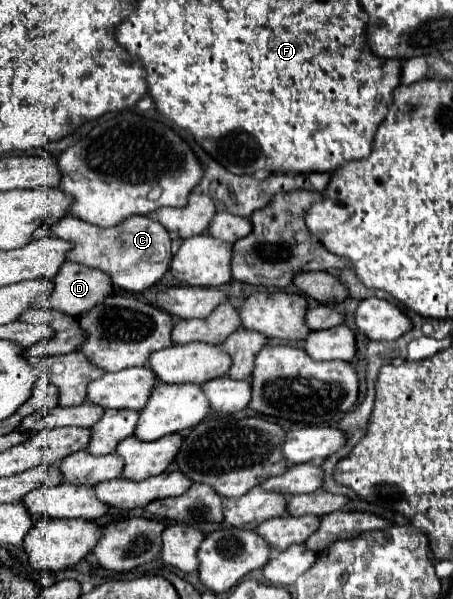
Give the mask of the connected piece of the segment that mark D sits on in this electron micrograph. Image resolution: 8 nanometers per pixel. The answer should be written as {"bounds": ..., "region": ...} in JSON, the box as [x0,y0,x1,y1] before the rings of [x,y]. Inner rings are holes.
{"bounds":[36,262,112,316],"region":[[[64,262],[56,278],[52,278],[52,284],[52,292],[48,296],[40,296],[36,306],[60,310],[72,316],[80,316],[94,308],[112,290],[110,278],[104,272],[74,262]]]}

